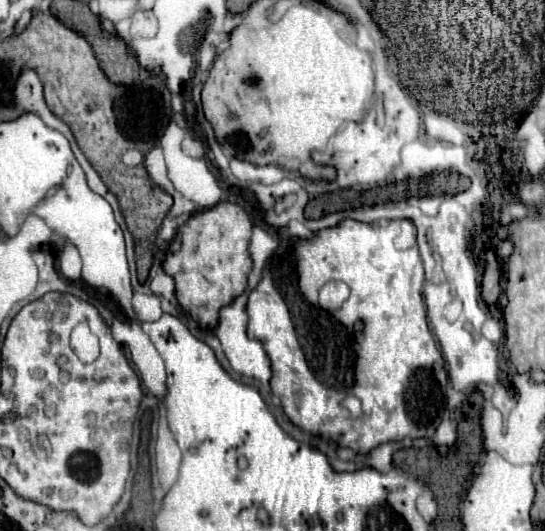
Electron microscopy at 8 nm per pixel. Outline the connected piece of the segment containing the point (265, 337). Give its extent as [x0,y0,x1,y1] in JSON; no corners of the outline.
[246,219,448,455]

